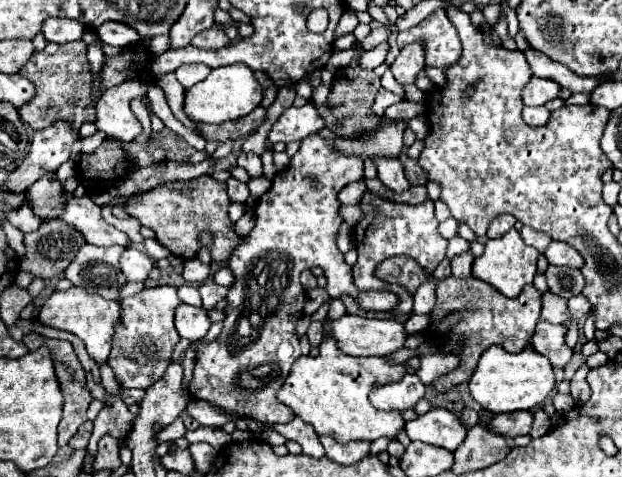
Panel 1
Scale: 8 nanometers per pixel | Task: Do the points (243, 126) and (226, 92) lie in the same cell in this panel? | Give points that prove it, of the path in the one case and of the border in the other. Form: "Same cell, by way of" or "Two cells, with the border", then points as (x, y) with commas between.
Two cells, with the border (197, 124), (219, 125), (232, 119), (245, 117), (261, 106)

